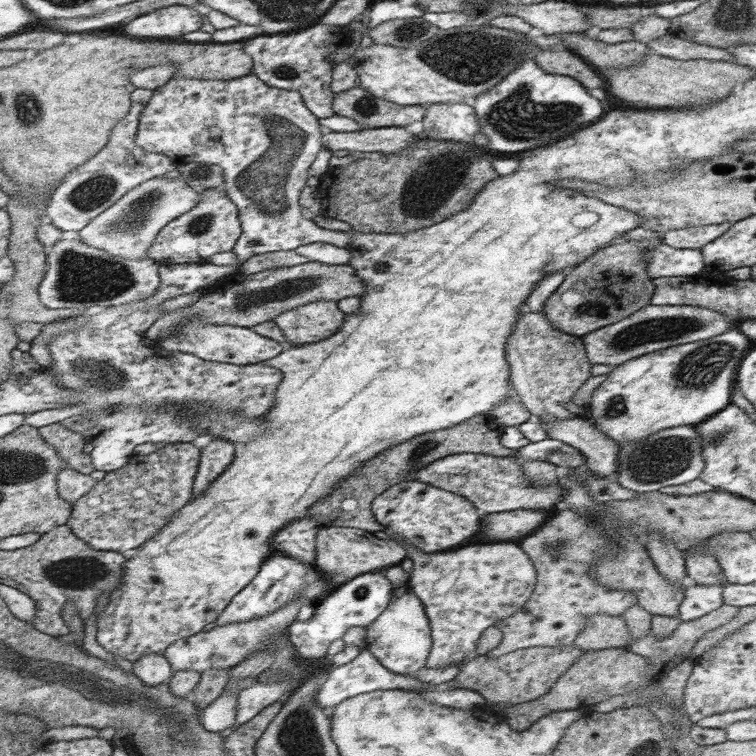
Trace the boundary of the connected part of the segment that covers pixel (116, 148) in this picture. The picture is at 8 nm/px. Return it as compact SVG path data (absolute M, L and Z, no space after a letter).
M149 89L134 91L134 108L128 117L120 118L118 124L112 128L108 146L92 161L72 171L54 192L47 212L49 222L60 230L76 230L80 233L94 219L124 198L130 190L179 168L168 156L146 151L138 144L142 113L152 101L154 93L156 91Z

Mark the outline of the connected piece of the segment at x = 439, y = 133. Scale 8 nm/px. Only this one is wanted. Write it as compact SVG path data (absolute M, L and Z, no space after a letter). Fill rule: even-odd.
M434 103L422 119L423 136L434 140L452 140L474 144L474 136L482 130L472 104Z

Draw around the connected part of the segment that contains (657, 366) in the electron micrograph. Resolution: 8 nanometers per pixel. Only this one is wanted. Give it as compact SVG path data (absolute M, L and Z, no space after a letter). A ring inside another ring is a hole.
M738 327L724 334L698 342L680 344L627 360L612 368L600 387L594 391L588 404L590 414L586 416L596 429L606 433L617 443L636 441L664 429L697 425L712 415L730 406L730 394L736 378L736 366L742 364L751 348L751 342L739 331Z

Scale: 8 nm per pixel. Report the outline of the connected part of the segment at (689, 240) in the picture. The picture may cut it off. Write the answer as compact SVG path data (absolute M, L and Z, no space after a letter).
M714 225L681 228L663 233L662 241L672 248L701 249L722 235L723 228Z

